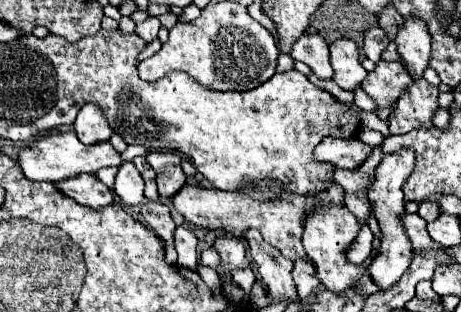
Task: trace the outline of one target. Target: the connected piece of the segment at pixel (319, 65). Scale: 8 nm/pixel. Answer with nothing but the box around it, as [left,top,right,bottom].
[291,32,333,80]

